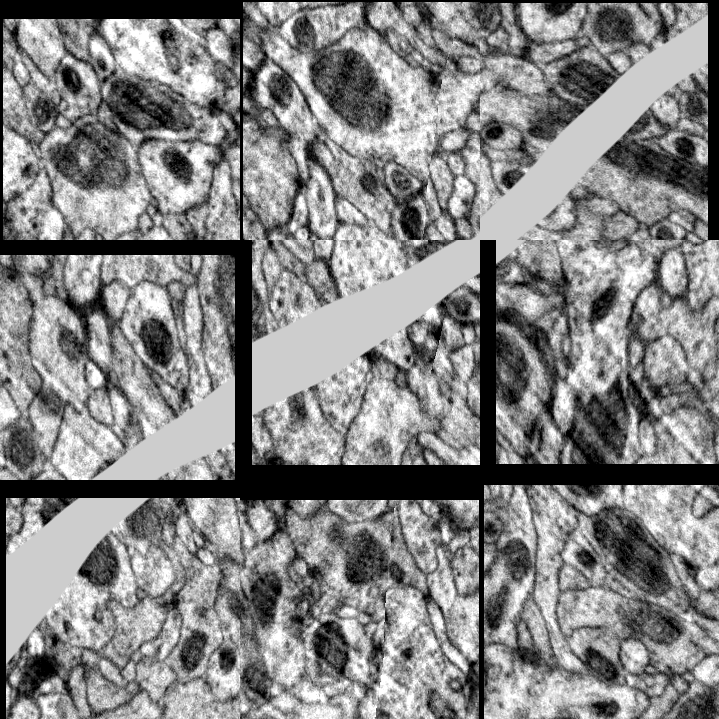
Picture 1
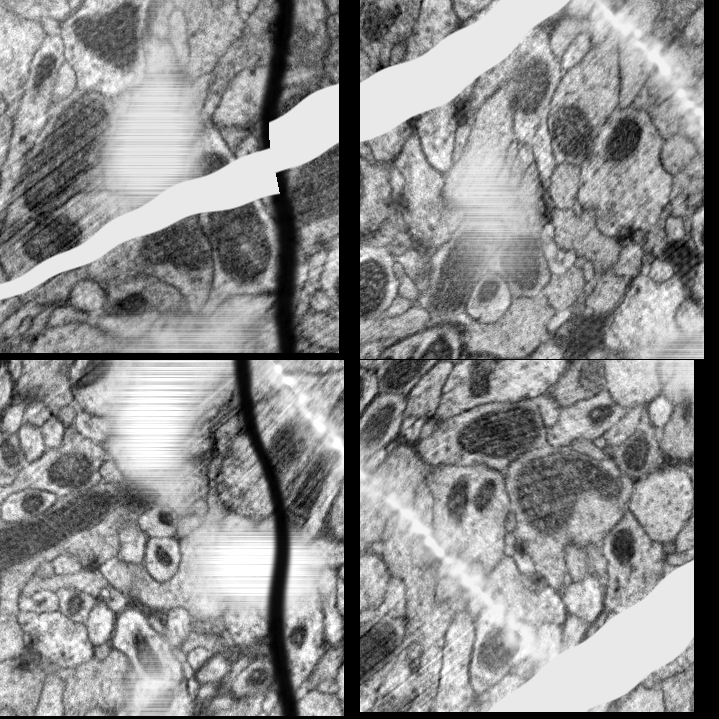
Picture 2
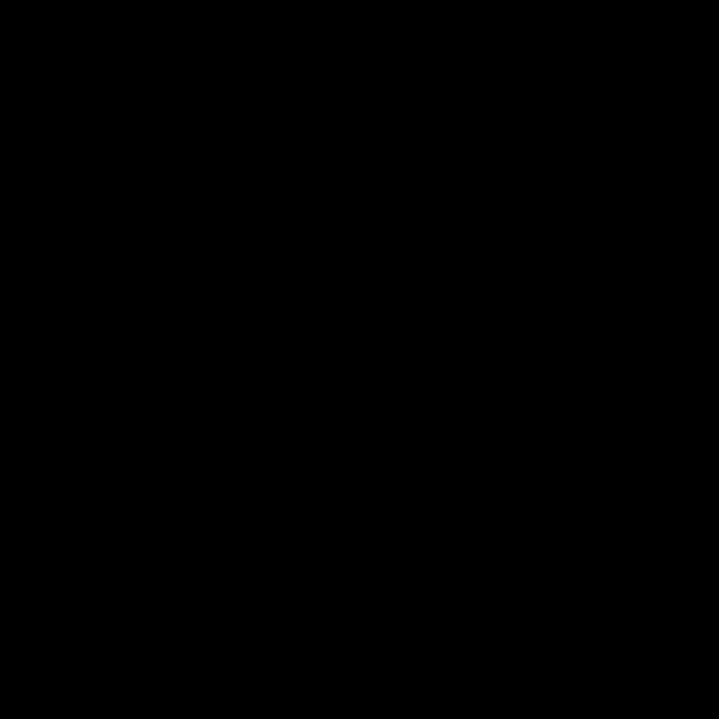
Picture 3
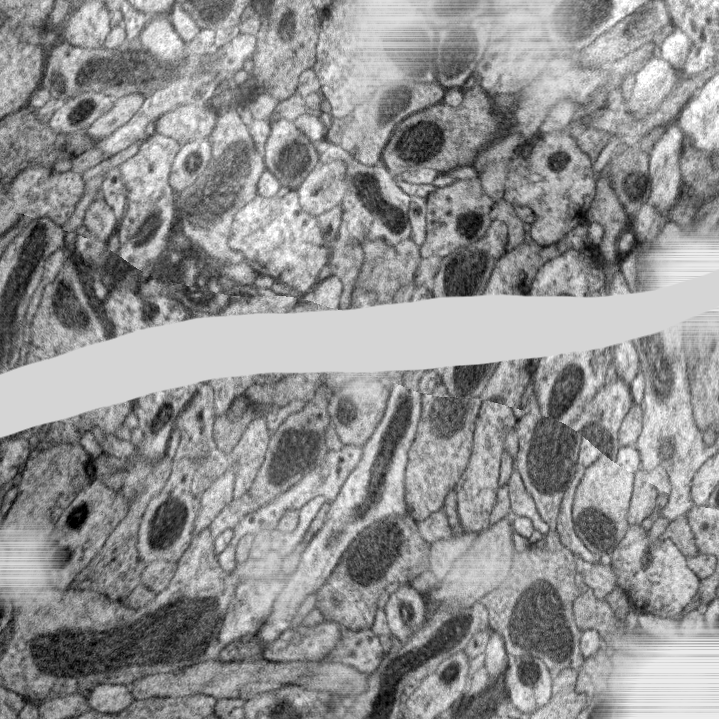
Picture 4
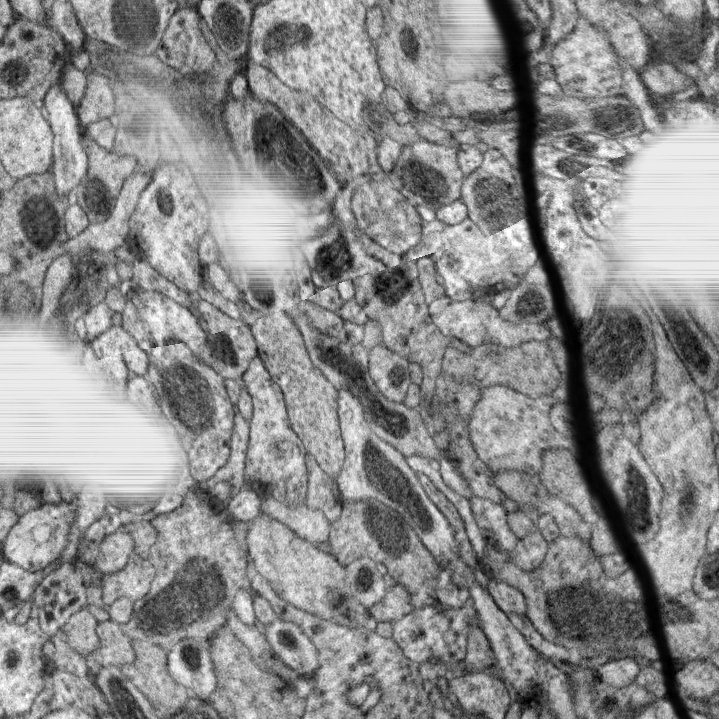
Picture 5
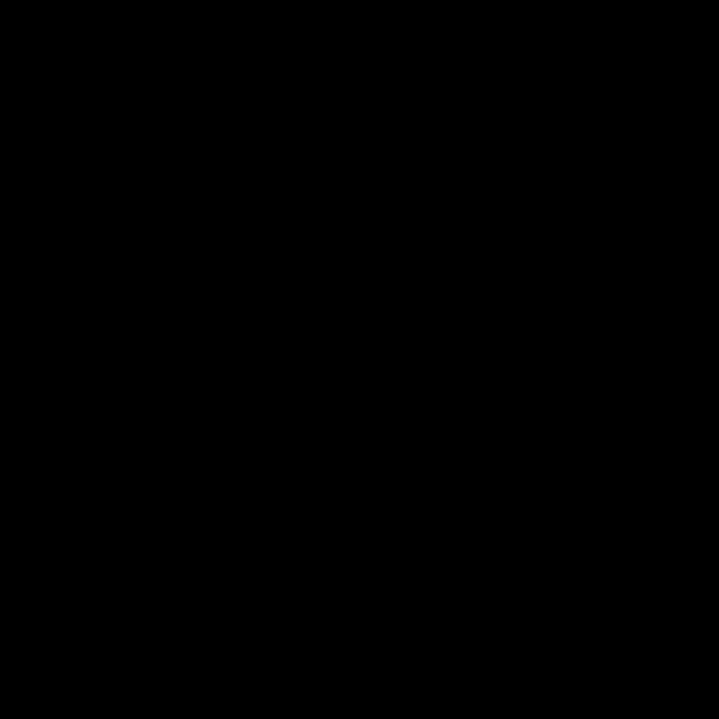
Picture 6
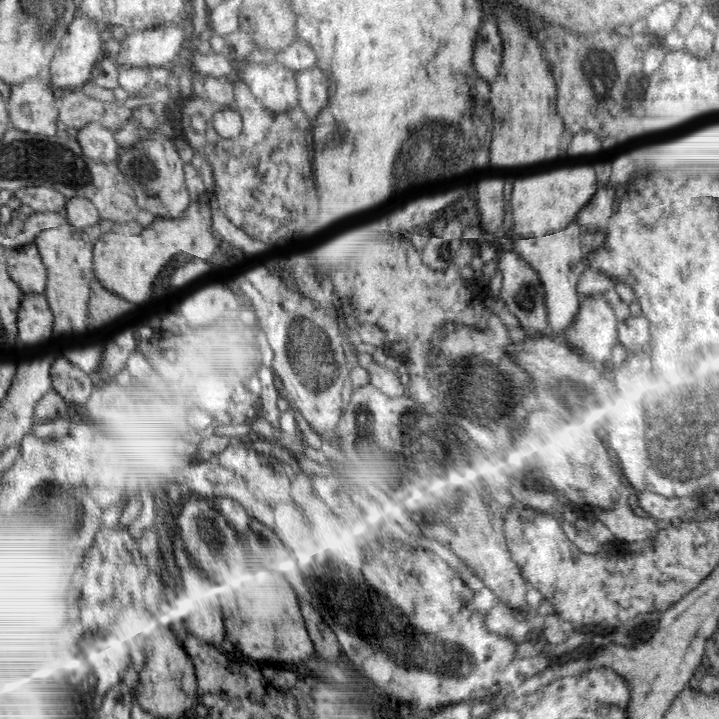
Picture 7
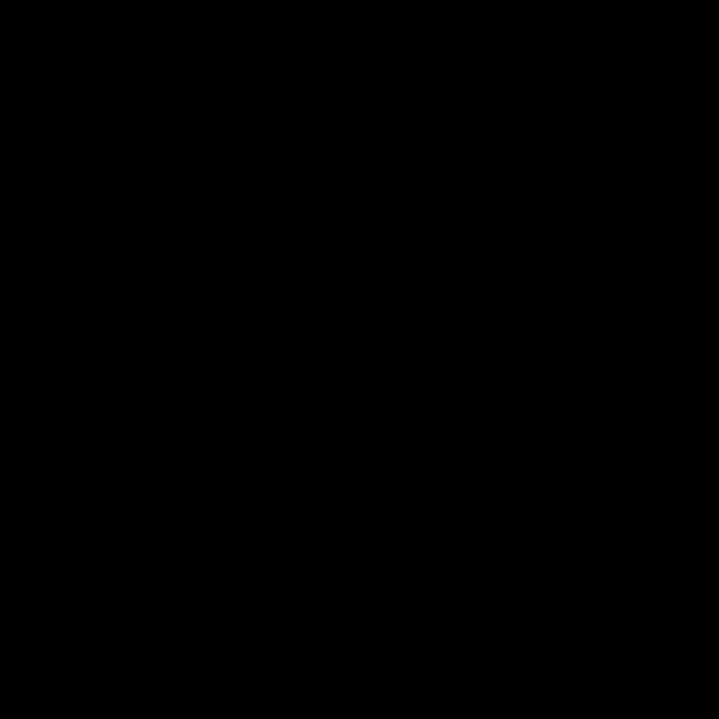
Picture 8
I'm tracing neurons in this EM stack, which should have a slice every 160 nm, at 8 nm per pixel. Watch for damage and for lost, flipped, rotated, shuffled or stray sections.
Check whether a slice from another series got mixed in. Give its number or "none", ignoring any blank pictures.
7

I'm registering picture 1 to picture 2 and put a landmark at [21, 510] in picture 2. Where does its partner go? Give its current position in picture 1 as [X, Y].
[690, 151]

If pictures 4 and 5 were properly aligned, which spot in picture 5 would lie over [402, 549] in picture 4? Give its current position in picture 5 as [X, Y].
[359, 520]

